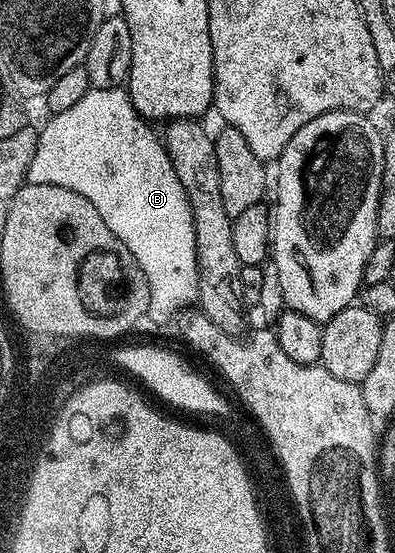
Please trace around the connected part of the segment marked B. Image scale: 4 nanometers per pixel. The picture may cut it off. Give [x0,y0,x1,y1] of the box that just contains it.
[26,86,198,317]

